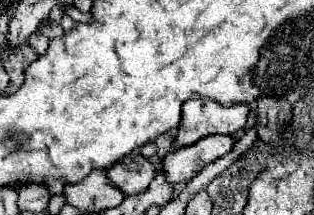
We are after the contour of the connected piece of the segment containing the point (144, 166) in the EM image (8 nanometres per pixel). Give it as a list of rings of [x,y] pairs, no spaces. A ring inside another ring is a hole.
[[[126,154],[126,158],[120,158],[116,164],[108,168],[110,182],[124,190],[124,194],[128,196],[146,190],[154,176],[156,176],[154,164],[142,154]]]

